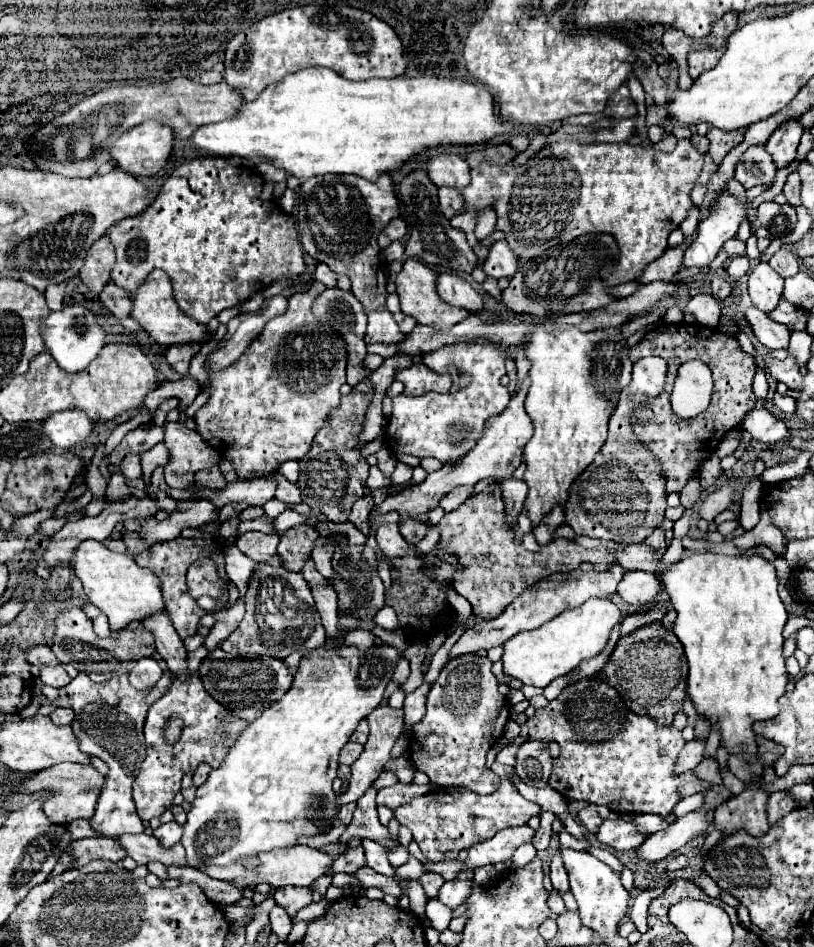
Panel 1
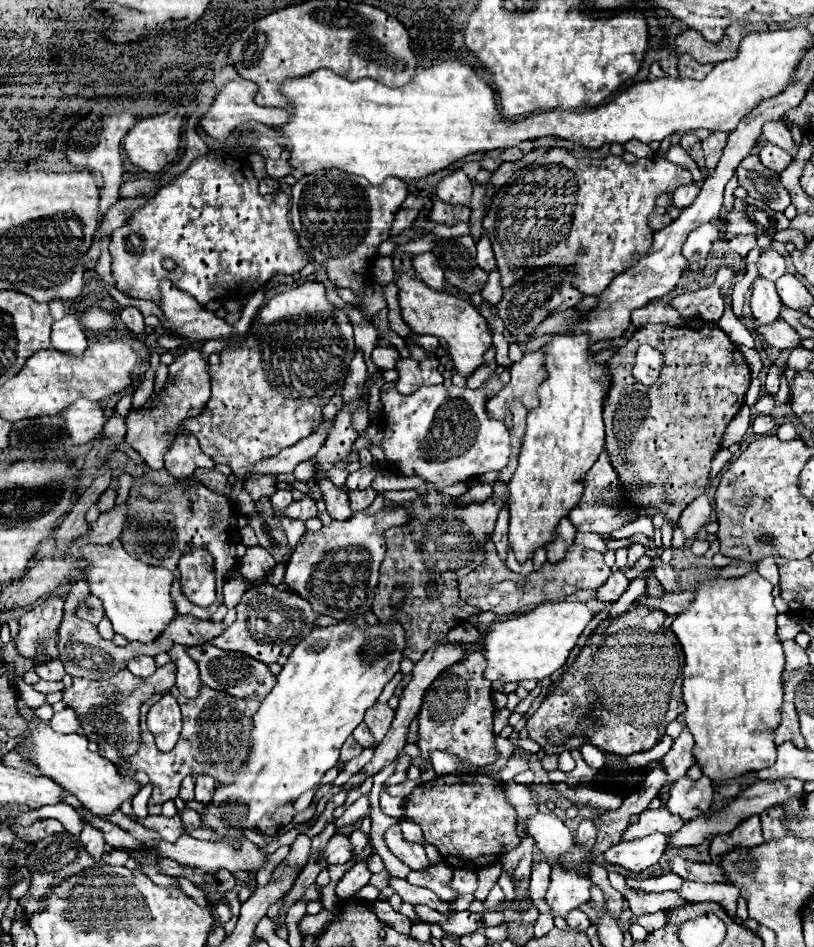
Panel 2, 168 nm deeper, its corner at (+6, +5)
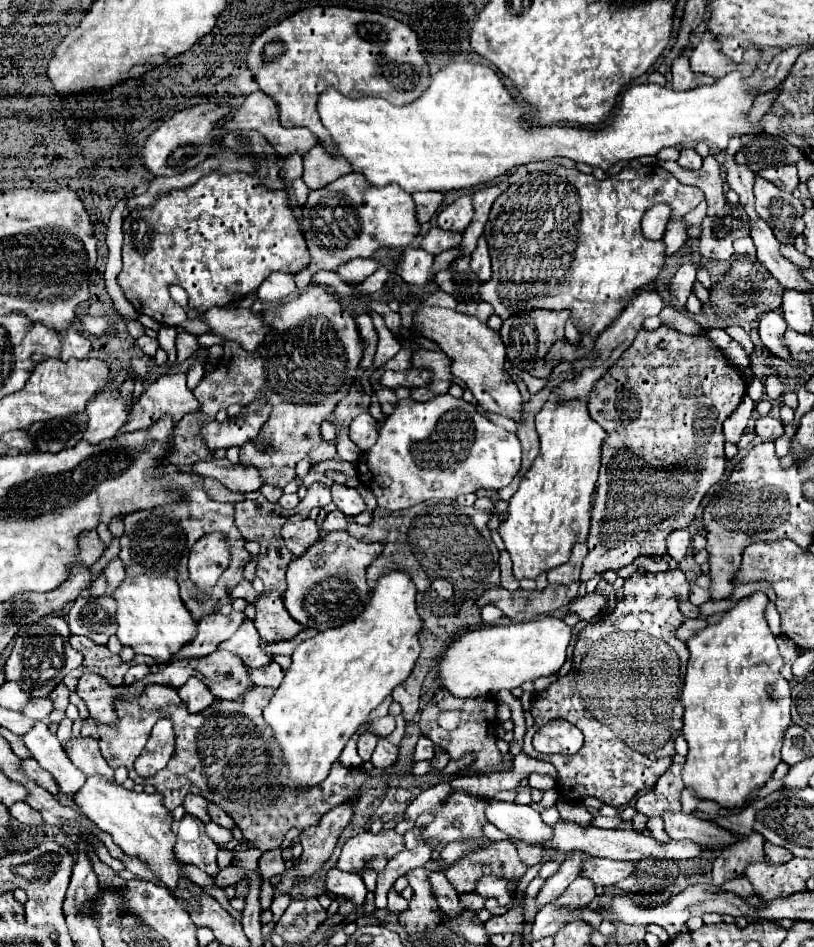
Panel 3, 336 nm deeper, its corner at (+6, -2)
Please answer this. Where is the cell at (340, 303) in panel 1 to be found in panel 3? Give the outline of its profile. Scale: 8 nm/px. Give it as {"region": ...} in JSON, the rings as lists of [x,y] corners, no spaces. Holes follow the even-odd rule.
{"region":[[[369,410],[361,412],[353,422],[351,422],[351,440],[363,450],[367,452],[375,440],[377,440],[377,428],[375,428],[375,420],[369,414]]]}

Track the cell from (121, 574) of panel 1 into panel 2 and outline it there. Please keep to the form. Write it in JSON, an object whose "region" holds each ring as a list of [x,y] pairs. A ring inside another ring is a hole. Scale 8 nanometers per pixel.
{"region":[[[85,545],[81,555],[89,563],[85,577],[91,593],[103,601],[115,633],[123,635],[127,641],[155,641],[165,631],[169,621],[177,617],[173,599],[169,595],[173,573],[167,569],[145,565],[139,559],[133,559],[123,547],[113,549],[111,545]]]}

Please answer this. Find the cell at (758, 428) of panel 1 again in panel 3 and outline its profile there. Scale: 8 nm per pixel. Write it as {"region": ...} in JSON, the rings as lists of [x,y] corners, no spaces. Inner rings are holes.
{"region":[[[771,416],[757,418],[757,422],[755,422],[755,434],[761,440],[771,440],[773,442],[773,440],[777,440],[783,434],[783,424],[781,424],[781,420],[771,418]]]}

